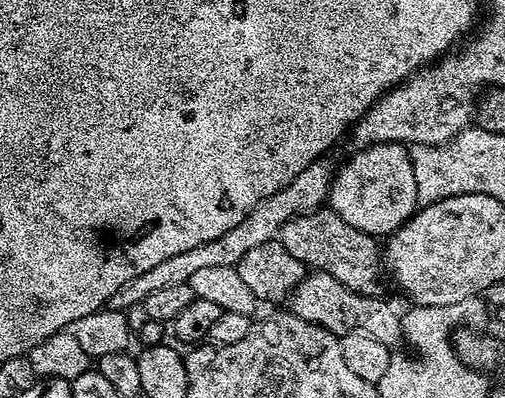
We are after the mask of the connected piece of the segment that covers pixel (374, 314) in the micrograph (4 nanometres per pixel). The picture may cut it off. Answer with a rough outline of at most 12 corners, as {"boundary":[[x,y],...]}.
{"boundary":[[314,271],[303,316],[330,333],[361,333],[391,347],[402,313],[385,296],[348,291]]}

